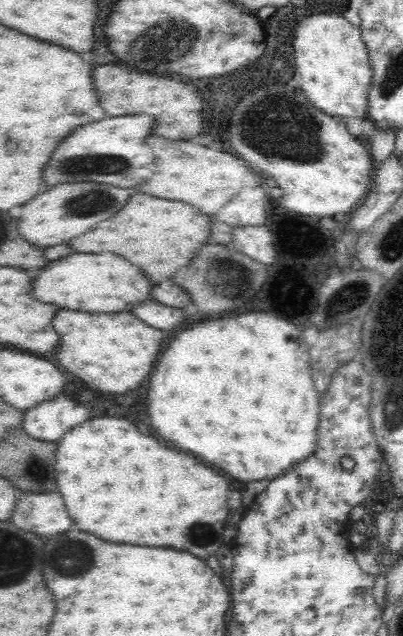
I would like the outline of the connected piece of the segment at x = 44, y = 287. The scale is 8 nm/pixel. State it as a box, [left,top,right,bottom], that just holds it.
[31,255,149,313]

